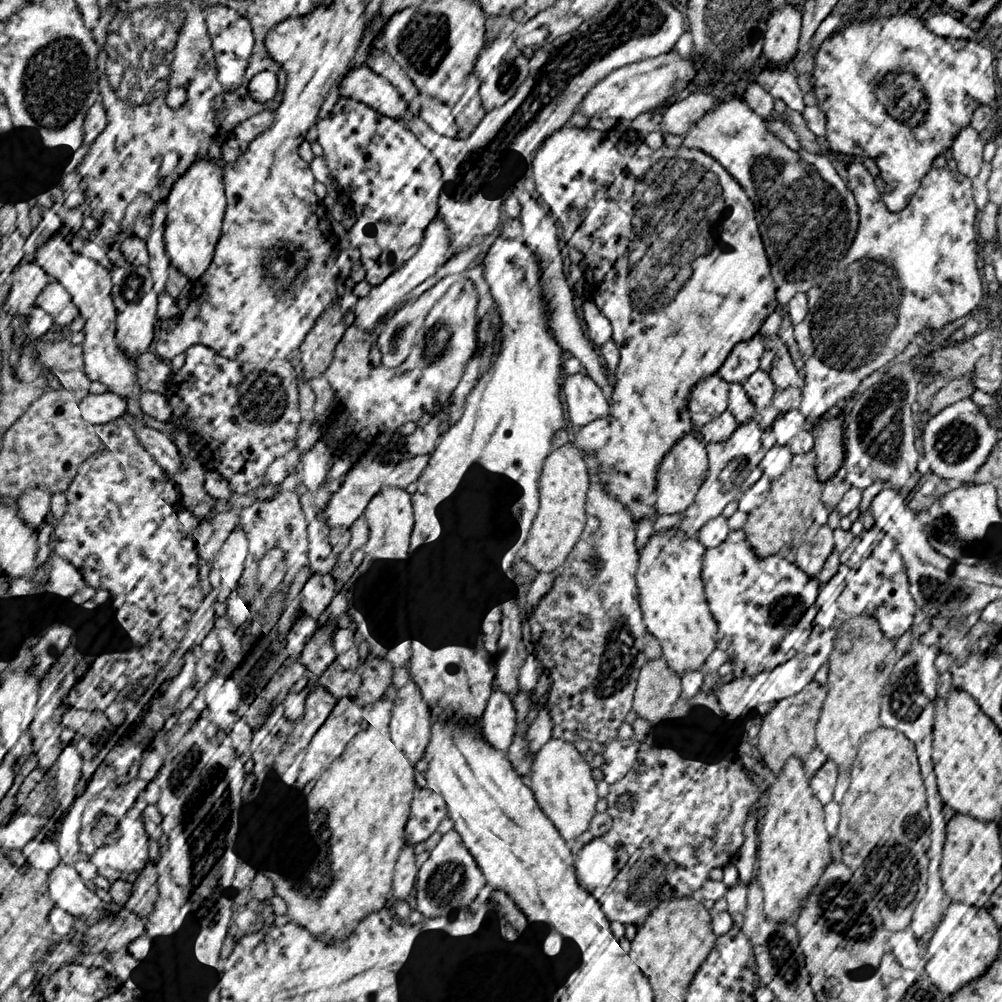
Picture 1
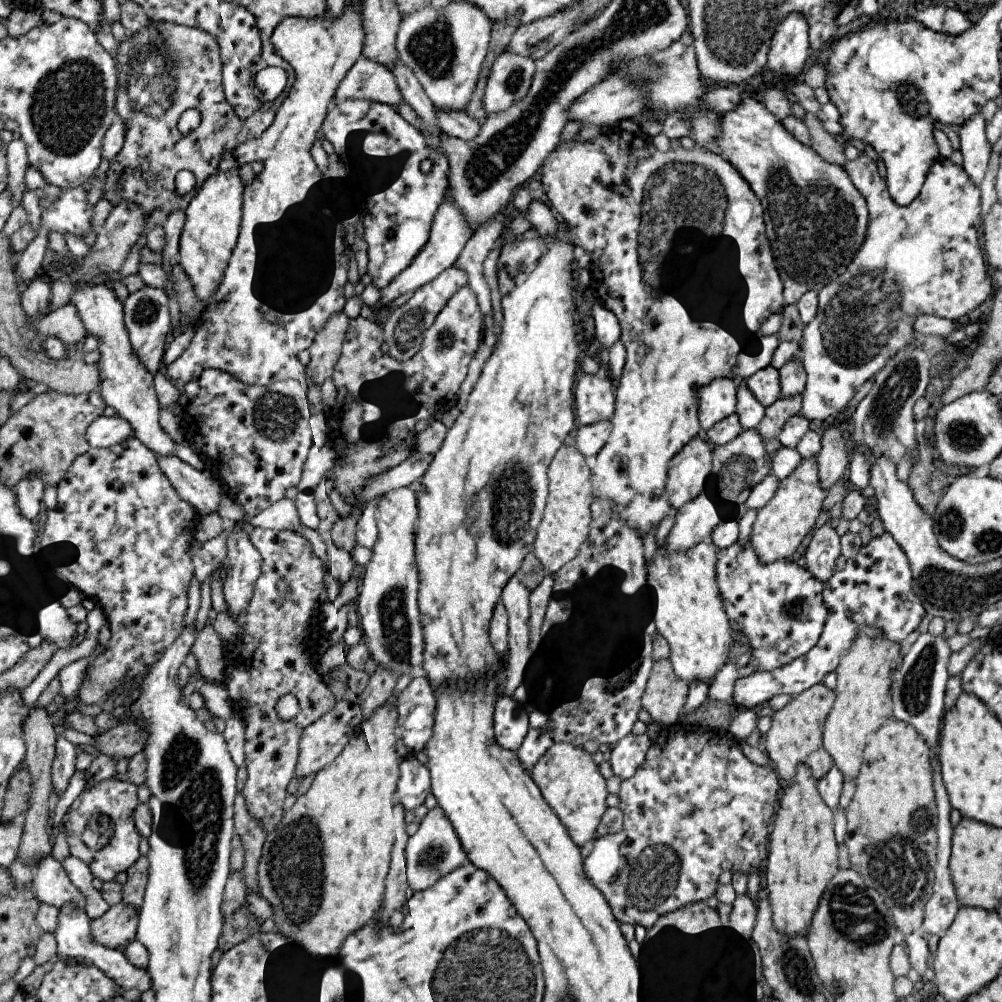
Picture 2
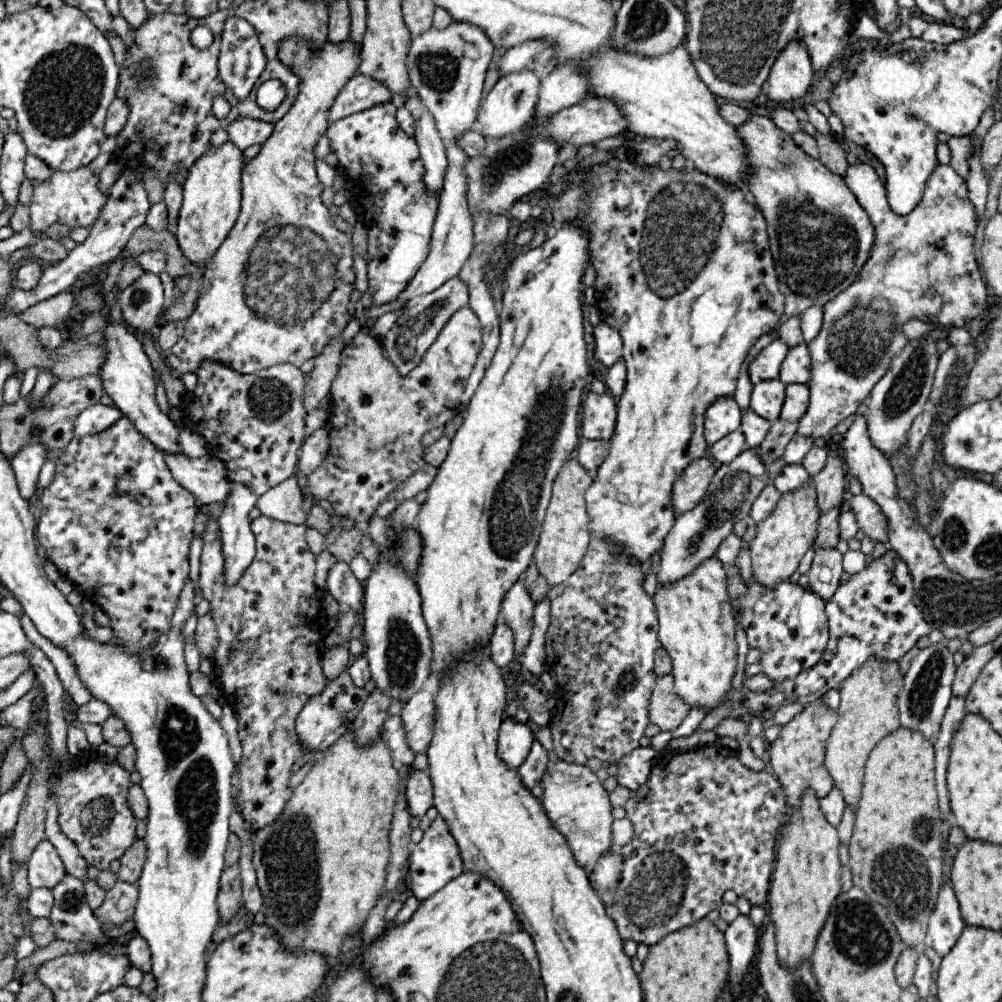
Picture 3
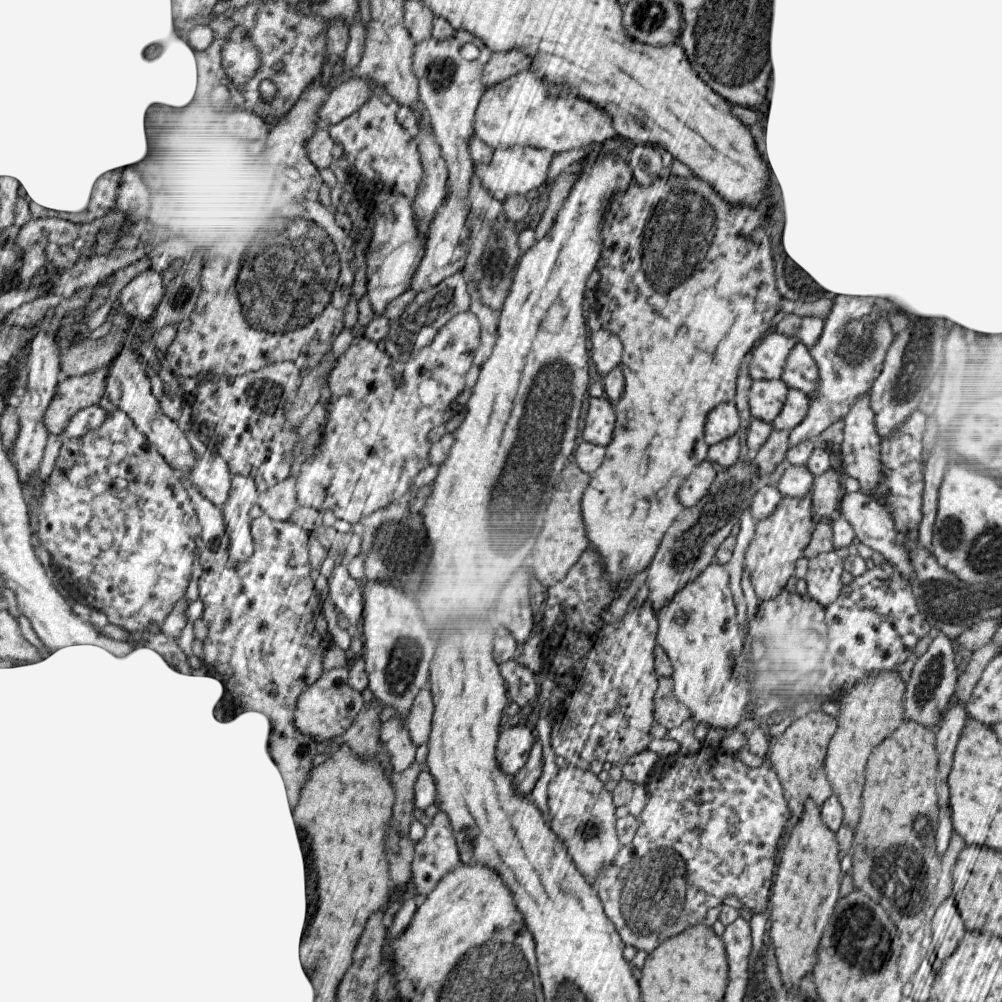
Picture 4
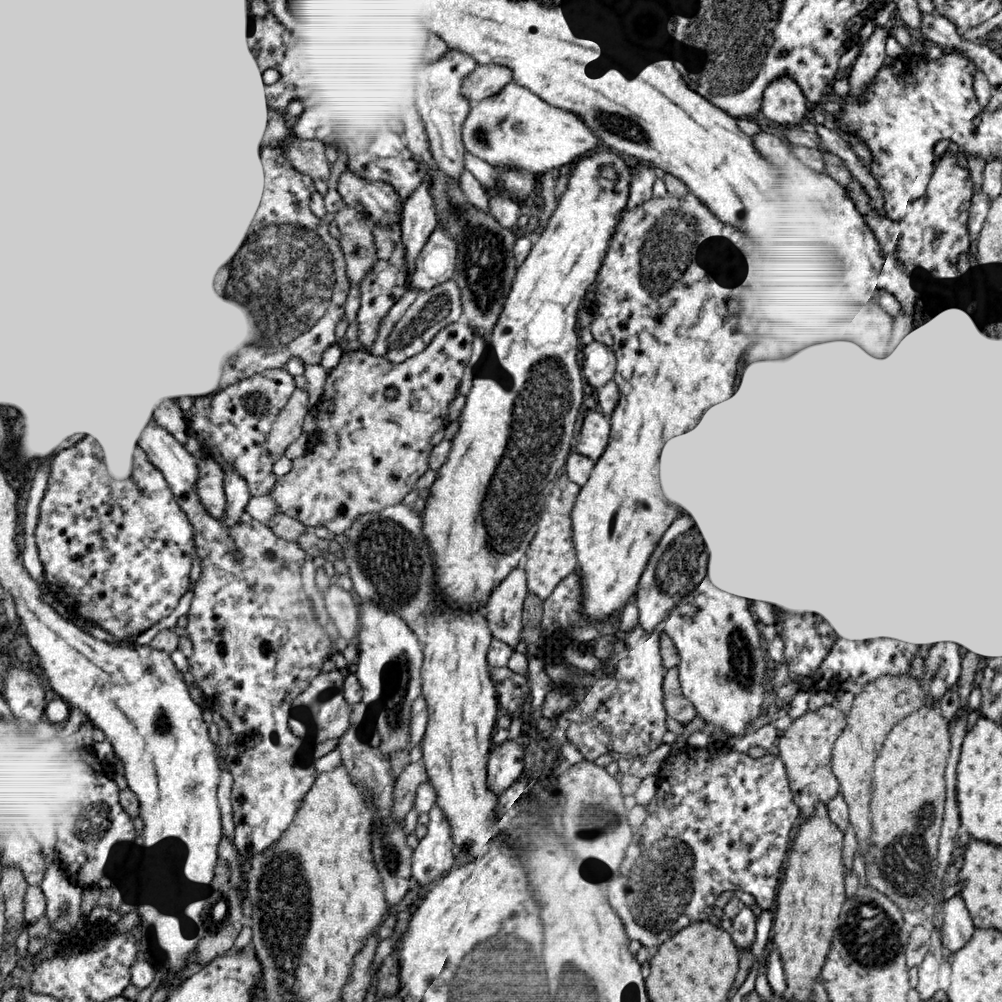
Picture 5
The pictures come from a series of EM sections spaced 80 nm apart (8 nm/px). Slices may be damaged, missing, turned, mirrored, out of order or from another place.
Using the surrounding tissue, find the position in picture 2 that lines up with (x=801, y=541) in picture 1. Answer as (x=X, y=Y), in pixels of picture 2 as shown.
(x=809, y=539)

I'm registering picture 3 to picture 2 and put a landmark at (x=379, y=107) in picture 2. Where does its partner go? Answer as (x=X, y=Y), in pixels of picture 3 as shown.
(x=382, y=120)

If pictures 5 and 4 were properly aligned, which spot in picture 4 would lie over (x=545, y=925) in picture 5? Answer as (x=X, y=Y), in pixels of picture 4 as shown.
(x=539, y=935)

